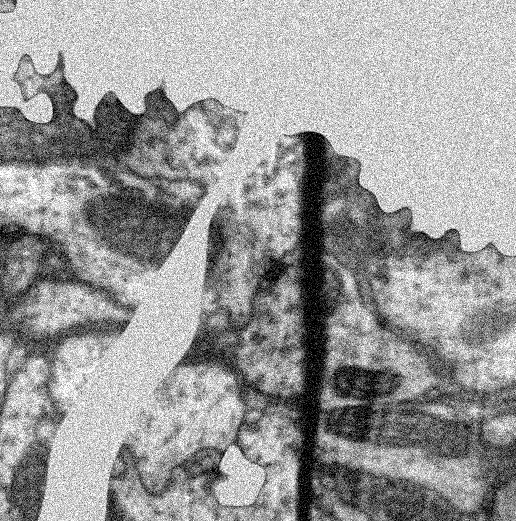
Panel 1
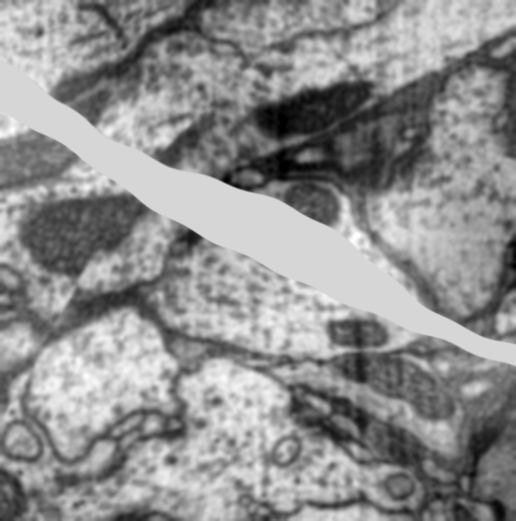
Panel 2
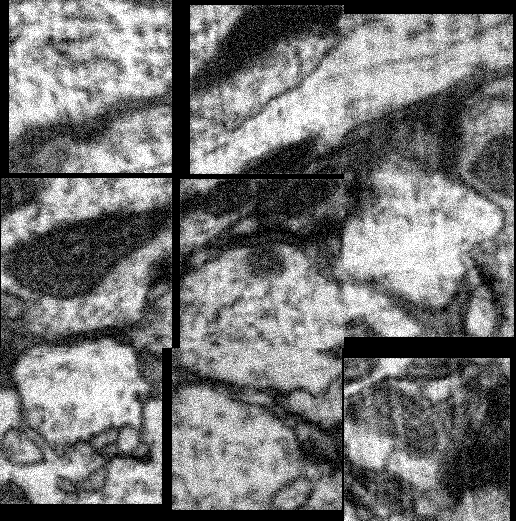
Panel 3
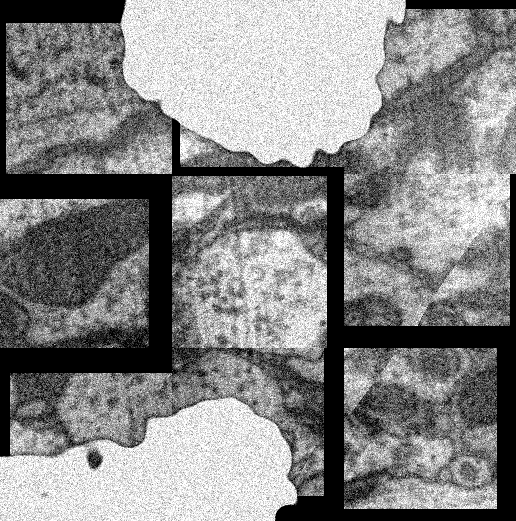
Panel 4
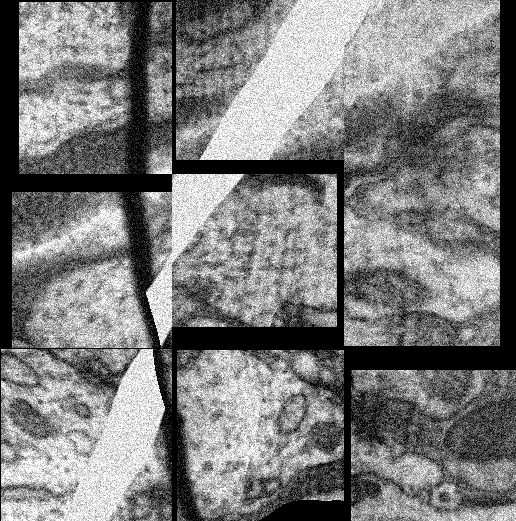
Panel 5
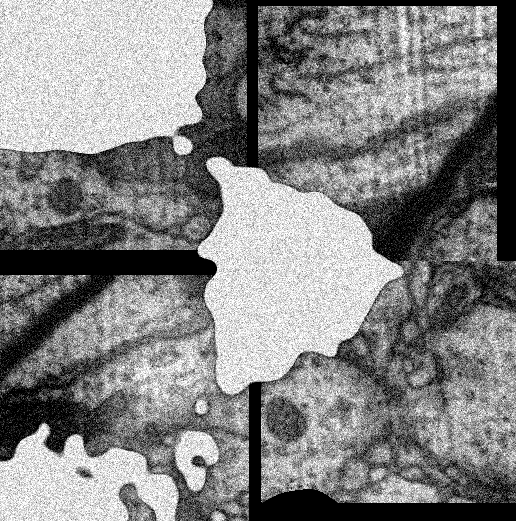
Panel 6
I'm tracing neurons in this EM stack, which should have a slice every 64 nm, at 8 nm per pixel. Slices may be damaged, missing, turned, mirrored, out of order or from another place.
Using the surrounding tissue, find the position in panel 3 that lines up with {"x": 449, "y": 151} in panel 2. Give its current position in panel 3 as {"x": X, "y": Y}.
{"x": 394, "y": 181}

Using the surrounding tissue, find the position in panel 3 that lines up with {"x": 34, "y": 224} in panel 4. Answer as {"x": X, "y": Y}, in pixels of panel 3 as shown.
{"x": 45, "y": 229}

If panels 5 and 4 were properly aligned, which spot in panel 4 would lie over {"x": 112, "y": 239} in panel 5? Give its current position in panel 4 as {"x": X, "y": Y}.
{"x": 80, "y": 320}

